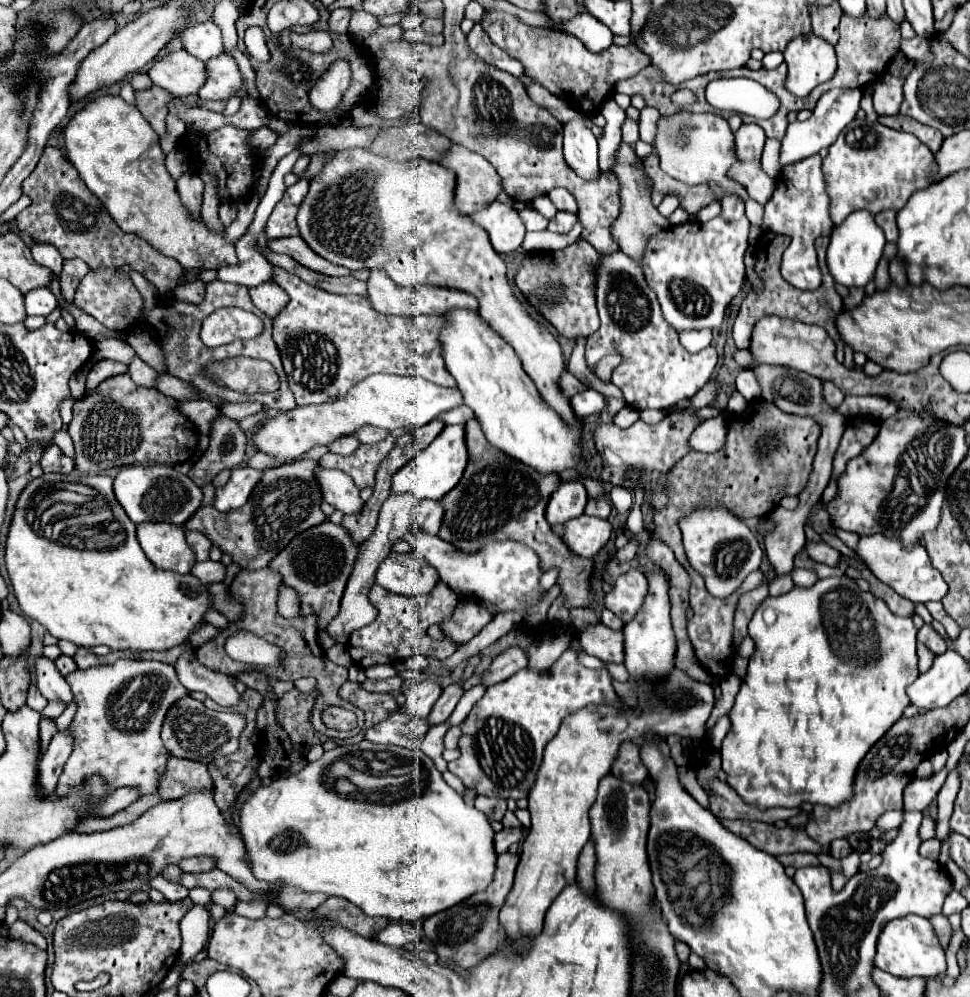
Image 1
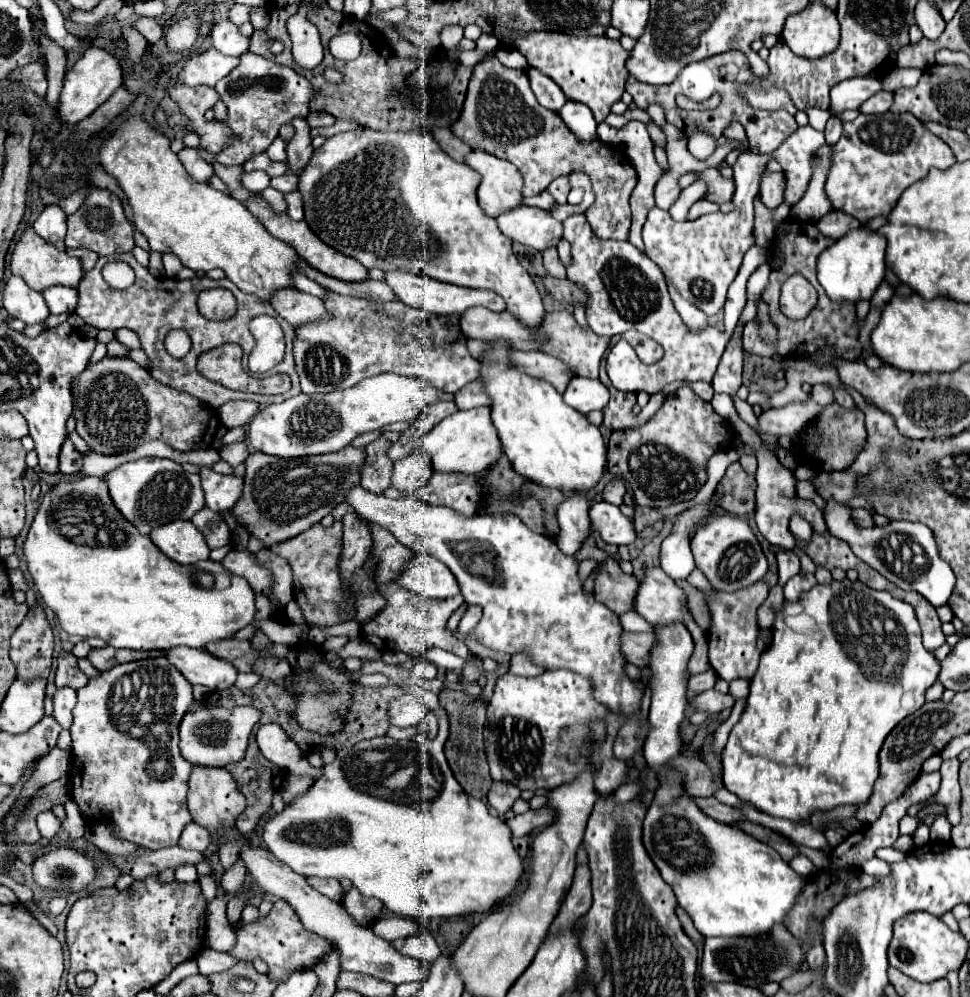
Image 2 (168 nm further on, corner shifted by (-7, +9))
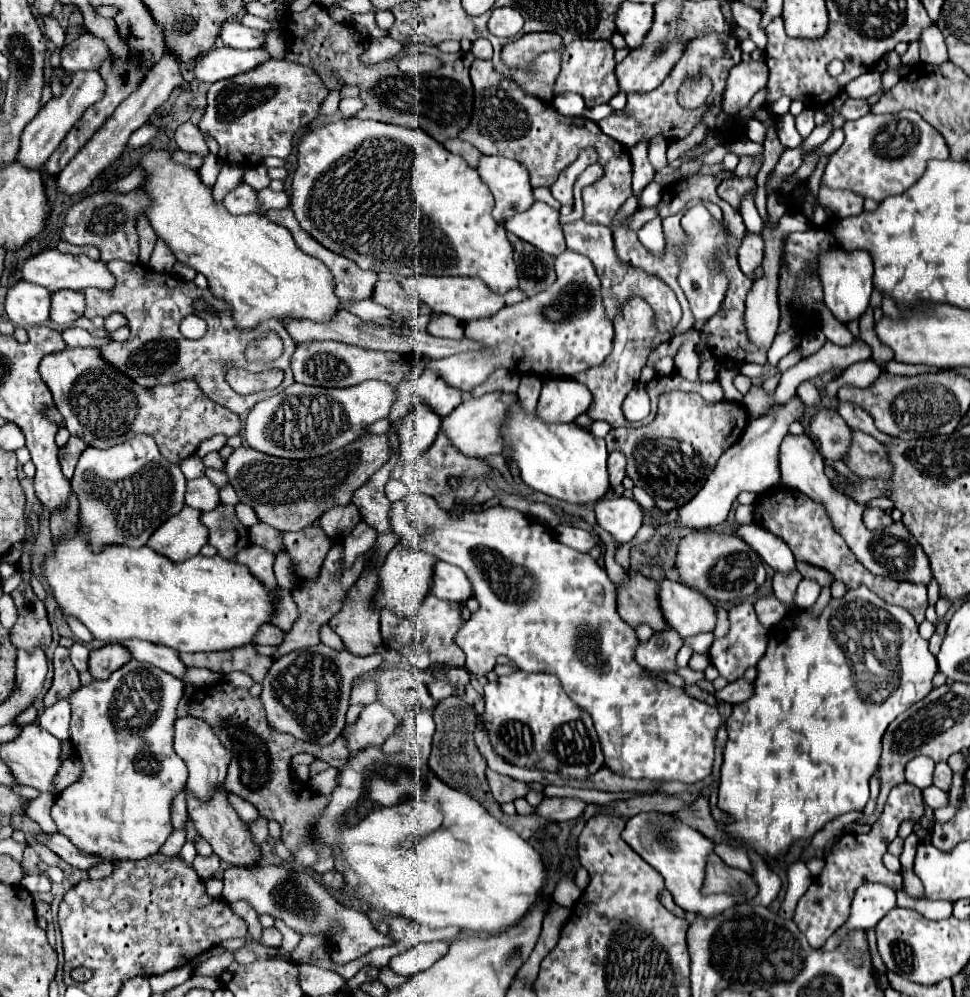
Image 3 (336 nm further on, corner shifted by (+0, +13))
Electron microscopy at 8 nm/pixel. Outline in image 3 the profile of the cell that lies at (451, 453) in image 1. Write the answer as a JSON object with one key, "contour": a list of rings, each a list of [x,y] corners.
{"contour":[[[491,392],[481,398],[471,398],[467,402],[461,402],[445,420],[443,420],[443,430],[449,434],[449,440],[457,450],[461,450],[465,456],[487,456],[487,454],[501,454],[503,452],[503,436],[501,436],[501,426],[505,422],[505,416],[513,402],[517,402],[517,394],[507,394],[507,392]]]}

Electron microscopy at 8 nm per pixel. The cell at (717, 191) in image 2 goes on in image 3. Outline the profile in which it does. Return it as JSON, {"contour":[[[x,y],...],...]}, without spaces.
{"contour":[[[731,178],[731,180],[725,180],[719,184],[717,188],[719,196],[729,202],[735,210],[739,210],[741,206],[741,200],[747,196],[747,194],[755,194],[757,192],[757,182],[753,178]]]}

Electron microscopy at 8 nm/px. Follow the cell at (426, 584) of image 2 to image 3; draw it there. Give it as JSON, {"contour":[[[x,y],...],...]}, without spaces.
{"contour":[[[439,562],[435,568],[431,594],[441,600],[465,604],[473,596],[473,586],[461,568],[447,562]]]}

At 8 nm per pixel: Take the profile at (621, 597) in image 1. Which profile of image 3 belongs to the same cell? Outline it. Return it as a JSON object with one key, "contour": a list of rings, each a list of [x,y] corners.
{"contour":[[[663,578],[659,588],[659,602],[665,620],[683,638],[715,630],[717,612],[713,602],[703,594],[681,586],[681,582]]]}

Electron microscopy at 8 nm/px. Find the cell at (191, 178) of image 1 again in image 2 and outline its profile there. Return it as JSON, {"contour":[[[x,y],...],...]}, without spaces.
{"contour":[[[184,148],[178,152],[178,158],[180,162],[184,164],[188,176],[192,176],[196,182],[208,182],[210,176],[214,174],[212,166],[206,164],[198,154],[196,154],[196,148]]]}

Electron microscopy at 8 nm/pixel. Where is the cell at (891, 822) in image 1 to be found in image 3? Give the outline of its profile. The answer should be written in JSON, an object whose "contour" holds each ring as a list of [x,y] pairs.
{"contour":[[[941,762],[935,766],[935,774],[933,774],[933,784],[941,790],[949,790],[951,788],[951,780],[953,780],[953,772],[949,770],[947,762]]]}

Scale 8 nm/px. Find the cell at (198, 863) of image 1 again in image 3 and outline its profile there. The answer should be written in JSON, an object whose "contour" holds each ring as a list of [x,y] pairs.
{"contour":[[[181,790],[173,802],[171,802],[171,822],[173,828],[185,828],[189,814],[187,814],[187,806],[185,806],[185,790]]]}

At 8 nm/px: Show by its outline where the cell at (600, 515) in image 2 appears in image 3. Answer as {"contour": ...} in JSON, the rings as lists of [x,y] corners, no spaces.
{"contour":[[[629,496],[603,498],[595,506],[597,524],[607,530],[619,544],[629,542],[645,520],[643,508]]]}

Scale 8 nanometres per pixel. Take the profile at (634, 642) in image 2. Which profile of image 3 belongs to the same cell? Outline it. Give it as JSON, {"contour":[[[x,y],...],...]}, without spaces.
{"contour":[[[675,630],[653,634],[649,642],[639,644],[637,662],[651,672],[677,672],[675,656],[683,646],[683,638]]]}

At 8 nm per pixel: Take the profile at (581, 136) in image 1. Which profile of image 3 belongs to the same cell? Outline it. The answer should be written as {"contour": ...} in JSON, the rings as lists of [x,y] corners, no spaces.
{"contour":[[[563,92],[563,94],[557,94],[555,96],[553,106],[563,116],[581,116],[583,114],[583,108],[585,108],[585,102],[577,94],[573,94],[573,92]]]}

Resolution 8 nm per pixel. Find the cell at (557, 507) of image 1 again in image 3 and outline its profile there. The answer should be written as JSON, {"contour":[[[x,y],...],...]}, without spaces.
{"contour":[[[557,526],[557,538],[559,542],[563,542],[565,546],[577,550],[577,552],[583,552],[583,554],[589,554],[593,548],[599,546],[599,536],[591,534],[591,532],[583,532],[579,528],[573,528],[573,526]]]}

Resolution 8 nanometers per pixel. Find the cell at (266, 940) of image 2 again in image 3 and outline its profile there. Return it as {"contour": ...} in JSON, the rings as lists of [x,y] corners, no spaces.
{"contour":[[[267,928],[267,930],[263,930],[261,942],[263,942],[265,946],[279,948],[279,946],[281,946],[281,934],[279,934],[279,930],[277,930],[277,928]]]}

